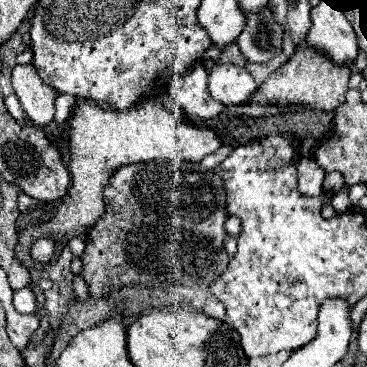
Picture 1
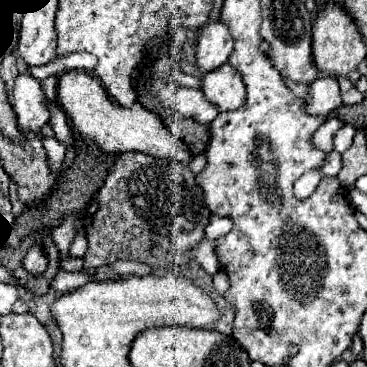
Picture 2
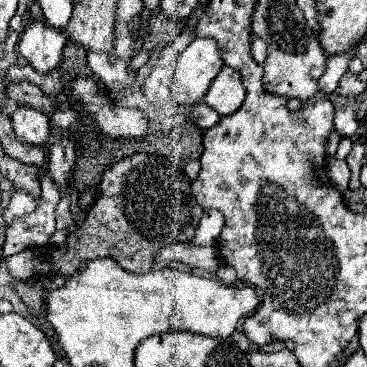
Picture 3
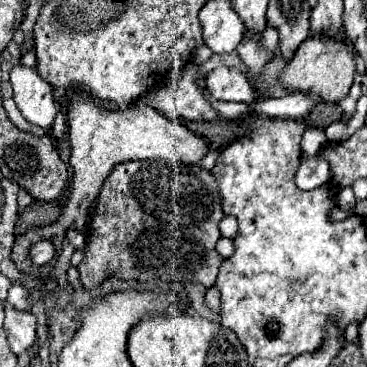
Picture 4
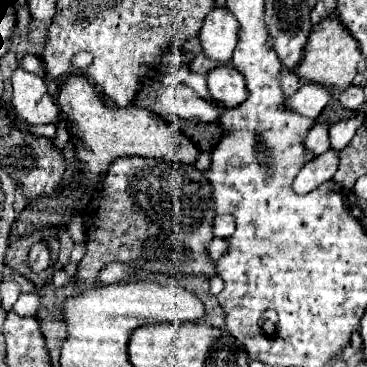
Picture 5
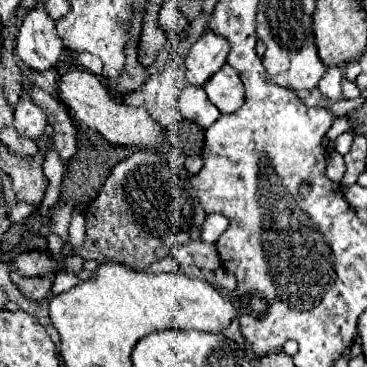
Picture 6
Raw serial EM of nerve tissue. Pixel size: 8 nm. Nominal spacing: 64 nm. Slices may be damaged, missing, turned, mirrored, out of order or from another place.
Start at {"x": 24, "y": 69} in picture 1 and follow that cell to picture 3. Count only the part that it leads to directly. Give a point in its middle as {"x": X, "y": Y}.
{"x": 30, "y": 125}

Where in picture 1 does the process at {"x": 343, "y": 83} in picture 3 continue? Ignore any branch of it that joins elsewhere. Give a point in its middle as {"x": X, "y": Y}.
{"x": 356, "y": 148}

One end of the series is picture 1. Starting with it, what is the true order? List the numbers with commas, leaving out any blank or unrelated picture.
1, 4, 5, 2, 6, 3

